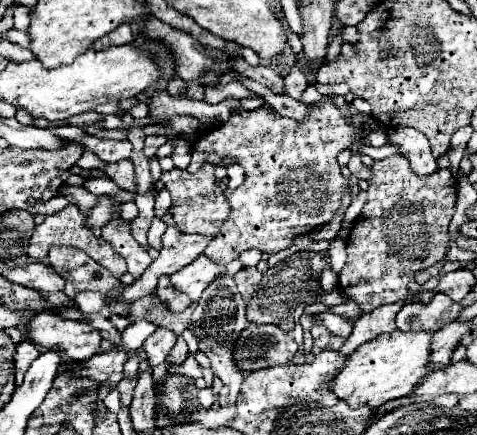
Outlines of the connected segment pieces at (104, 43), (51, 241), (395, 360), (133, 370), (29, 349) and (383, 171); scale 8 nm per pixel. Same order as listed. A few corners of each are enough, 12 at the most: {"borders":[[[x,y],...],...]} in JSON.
{"borders":[[[121,24],[97,40],[95,48],[109,48],[133,42],[131,28]],[[77,204],[35,226],[29,258],[45,260],[51,246],[73,246],[117,280],[125,260],[87,228]],[[431,332],[381,334],[345,358],[331,392],[351,408],[407,396]],[[137,350],[133,358],[125,362],[123,378],[137,376],[143,350]],[[21,342],[15,348],[15,382],[23,376],[37,358],[37,346]],[[373,162],[341,292],[405,300],[445,258],[457,180]]]}

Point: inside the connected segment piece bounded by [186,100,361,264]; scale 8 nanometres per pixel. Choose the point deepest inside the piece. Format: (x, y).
(293, 186)

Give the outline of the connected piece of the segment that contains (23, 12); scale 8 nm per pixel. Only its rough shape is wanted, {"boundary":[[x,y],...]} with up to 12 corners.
{"boundary":[[15,8],[15,28],[27,30],[29,8]]}

